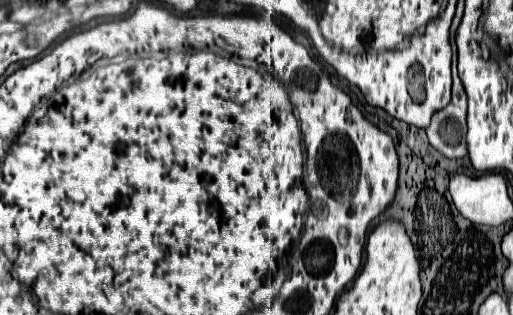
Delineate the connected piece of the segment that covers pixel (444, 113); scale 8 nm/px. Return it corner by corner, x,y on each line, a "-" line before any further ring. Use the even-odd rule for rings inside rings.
456,66
452,70
452,100
446,108
434,112
430,126
426,128
428,142
446,158
464,158
466,156
466,94
458,80

